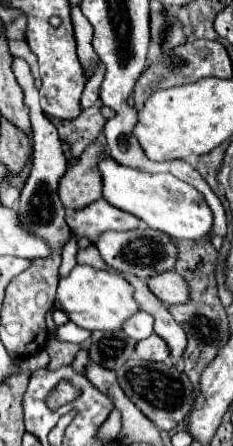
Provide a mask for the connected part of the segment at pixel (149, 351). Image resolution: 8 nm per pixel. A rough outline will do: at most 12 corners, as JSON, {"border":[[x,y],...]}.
{"border":[[157,337],[139,341],[135,351],[147,361],[167,361],[171,355]]}

